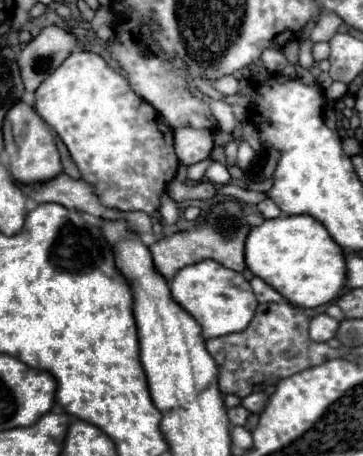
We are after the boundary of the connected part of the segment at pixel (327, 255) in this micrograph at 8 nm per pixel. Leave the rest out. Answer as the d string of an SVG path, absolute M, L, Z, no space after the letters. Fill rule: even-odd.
M278 216L252 228L246 240L246 266L290 304L316 308L340 296L346 282L346 258L326 228L312 216Z

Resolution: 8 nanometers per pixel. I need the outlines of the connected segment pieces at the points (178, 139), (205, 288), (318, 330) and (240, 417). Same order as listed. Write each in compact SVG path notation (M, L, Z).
M182 126L174 130L174 144L176 144L178 160L186 166L208 158L210 150L214 148L210 130L198 130L190 126Z
M202 260L198 264L182 268L172 278L170 290L172 298L202 326L204 338L242 332L250 324L258 306L250 282L240 272L234 272L232 268L218 264L216 260Z
M320 314L310 322L310 338L316 342L328 342L330 338L334 338L338 326L340 324L334 318L330 318L328 314Z
M242 406L230 408L230 410L228 410L228 418L230 418L230 424L232 424L232 426L244 426L244 422L246 422L246 418L248 418L248 410L242 408Z

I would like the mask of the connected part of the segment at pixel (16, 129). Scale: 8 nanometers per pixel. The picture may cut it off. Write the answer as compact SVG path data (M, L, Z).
M24 102L14 104L4 118L4 150L8 154L8 168L16 182L44 182L62 172L60 154L54 144L54 136L46 122L36 114L36 110Z

